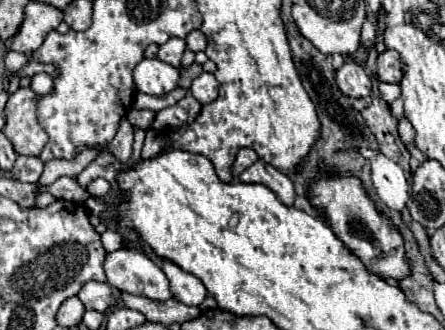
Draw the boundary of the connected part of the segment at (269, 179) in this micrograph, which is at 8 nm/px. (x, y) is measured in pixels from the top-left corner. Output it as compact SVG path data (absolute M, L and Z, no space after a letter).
M258 159L254 165L250 165L242 175L240 181L244 183L260 183L266 185L268 189L272 189L276 193L276 197L284 203L284 205L292 205L296 199L296 191L294 191L294 183L288 179L288 175L284 175L282 171L278 171L276 167L268 165L266 161Z

